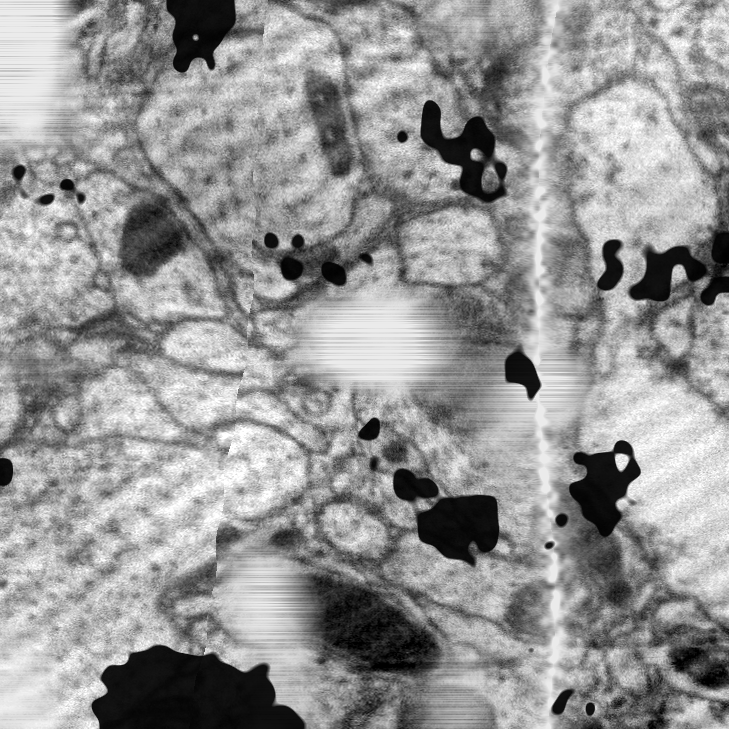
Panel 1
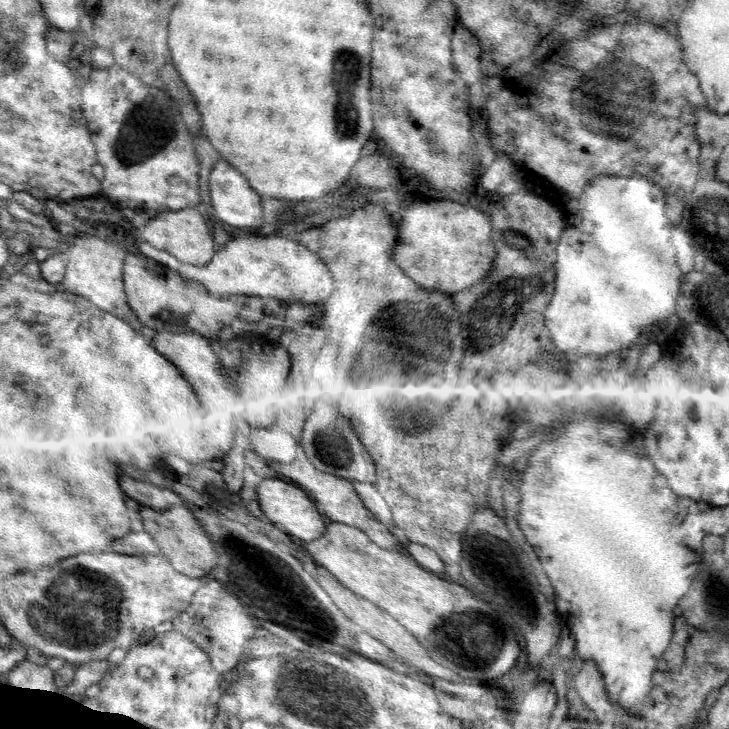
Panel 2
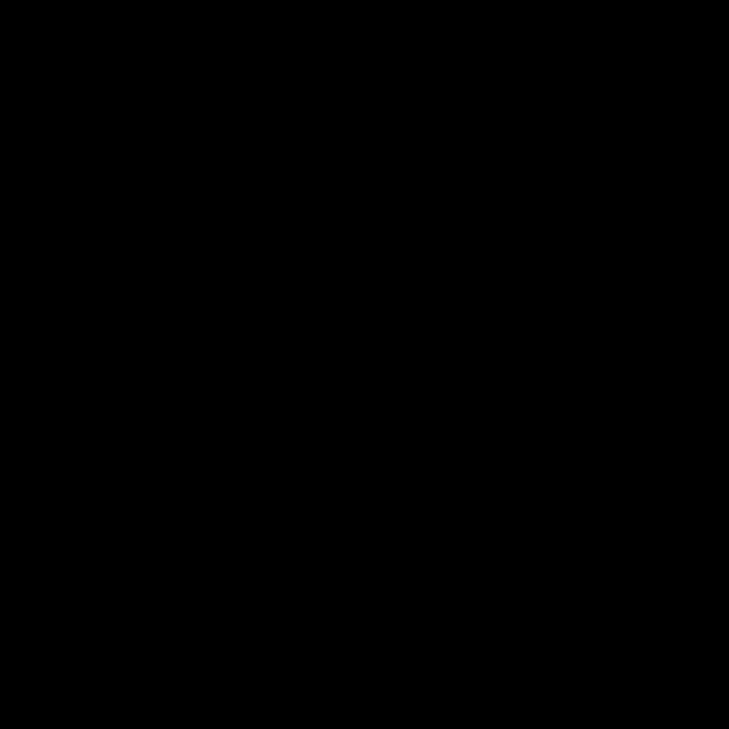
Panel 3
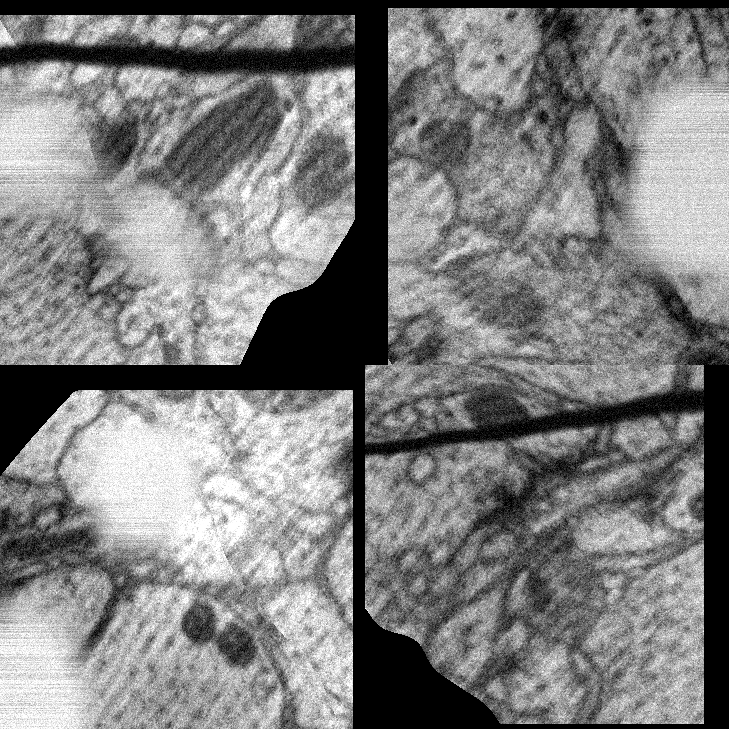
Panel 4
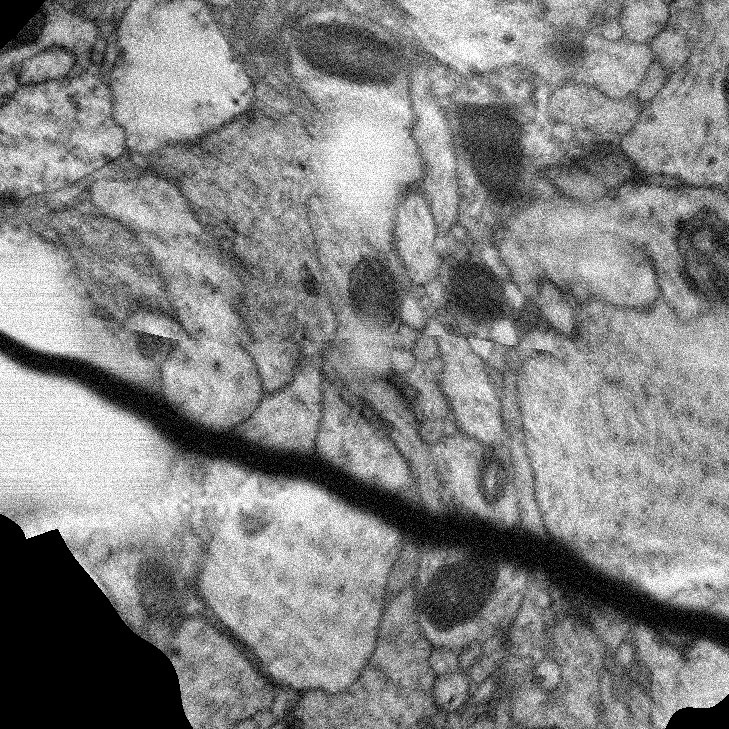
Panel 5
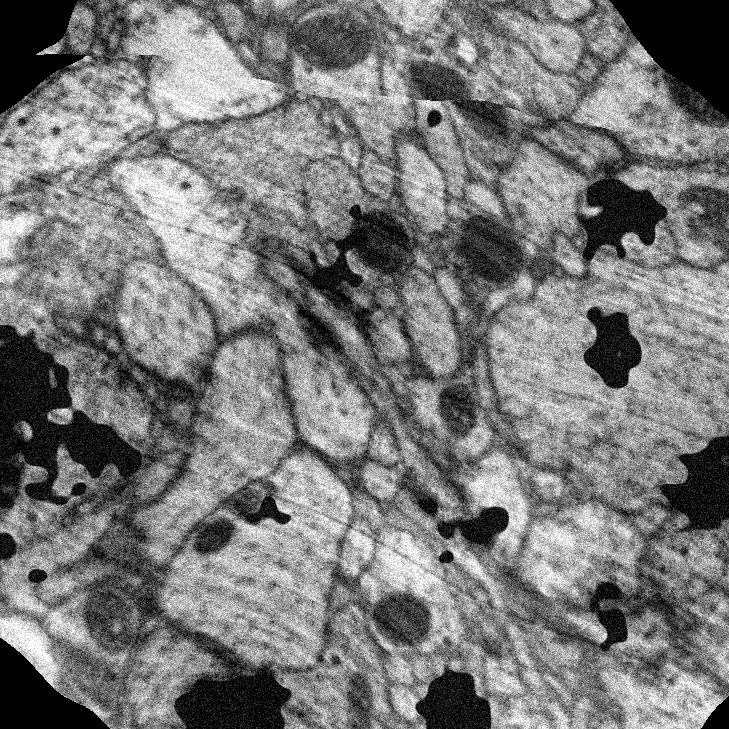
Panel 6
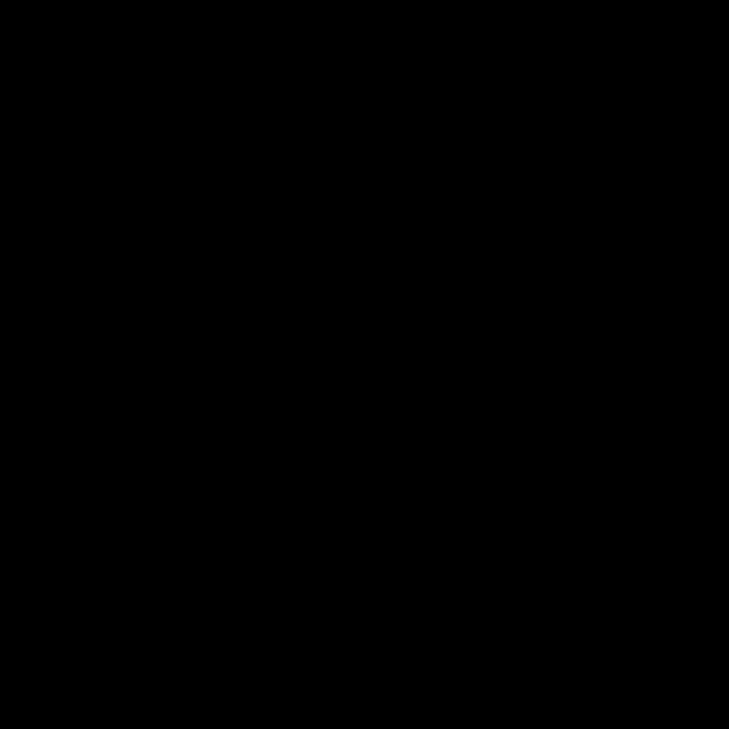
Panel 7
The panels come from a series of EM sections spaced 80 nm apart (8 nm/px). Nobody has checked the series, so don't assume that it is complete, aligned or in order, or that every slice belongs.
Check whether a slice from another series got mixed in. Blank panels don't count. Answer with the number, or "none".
none

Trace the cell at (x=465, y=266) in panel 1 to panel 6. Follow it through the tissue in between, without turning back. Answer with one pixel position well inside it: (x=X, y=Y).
(x=162, y=321)

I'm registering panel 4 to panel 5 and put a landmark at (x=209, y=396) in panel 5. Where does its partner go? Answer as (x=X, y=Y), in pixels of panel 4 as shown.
(x=397, y=203)

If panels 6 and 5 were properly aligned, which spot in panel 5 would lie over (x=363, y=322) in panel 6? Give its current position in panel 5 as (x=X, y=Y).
(x=396, y=380)

